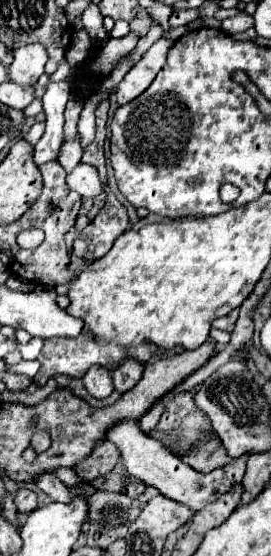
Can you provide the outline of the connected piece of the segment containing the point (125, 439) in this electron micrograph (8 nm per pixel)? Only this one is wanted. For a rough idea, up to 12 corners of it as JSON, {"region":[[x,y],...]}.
{"region":[[130,420],[110,428],[124,466],[204,510],[240,484],[248,456],[200,474]]}

